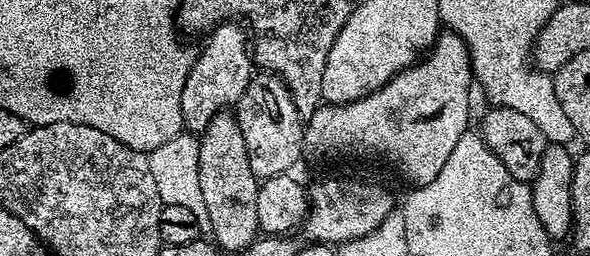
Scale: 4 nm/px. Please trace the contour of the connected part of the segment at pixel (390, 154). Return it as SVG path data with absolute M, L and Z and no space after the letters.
M442 31L438 33L437 40L434 41L432 49L424 54L418 60L416 65L405 69L401 73L396 73L395 76L385 84L379 91L375 91L371 95L367 95L358 101L352 101L346 105L331 105L323 103L316 109L312 115L304 122L303 128L305 131L304 148L309 149L317 157L333 157L336 153L362 153L365 157L378 157L381 161L386 161L389 165L394 165L407 180L410 181L410 186L420 187L431 183L431 179L435 179L435 175L439 175L439 171L443 171L443 163L447 163L447 155L451 155L451 151L455 151L455 143L459 143L459 139L470 128L469 125L469 88L474 88L475 80L472 69L472 61L469 58L468 47L465 45L465 40L457 33L452 31Z

